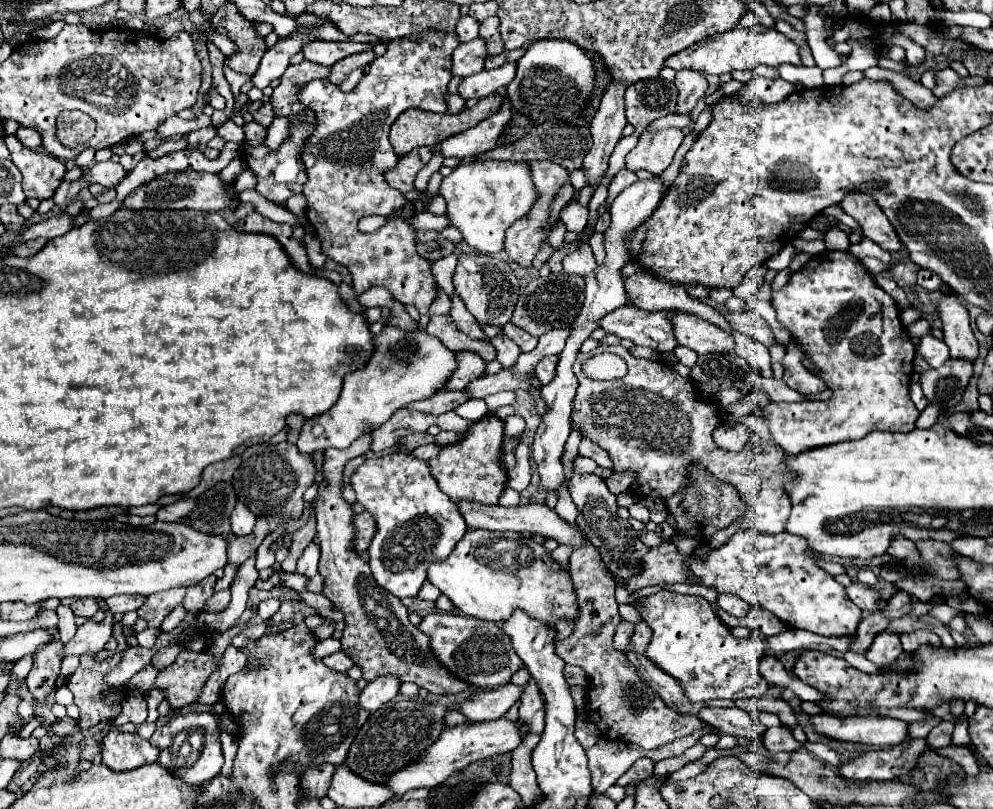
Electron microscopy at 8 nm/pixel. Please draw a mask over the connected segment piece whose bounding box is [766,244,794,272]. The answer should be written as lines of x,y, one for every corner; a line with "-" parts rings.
788,244
788,246
784,246
776,256
772,256
772,258
766,262
766,266
772,268
772,270
776,270
776,272
780,272
780,270
788,268
788,264
790,264
792,258
794,258
794,250
792,250
792,246

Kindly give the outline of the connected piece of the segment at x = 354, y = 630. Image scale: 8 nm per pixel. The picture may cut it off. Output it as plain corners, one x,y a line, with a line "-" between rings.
370,434
360,436
346,450
328,448
324,450
324,476
328,486
318,492
316,518
318,518
318,540
320,540
320,574
324,578
322,594
332,600
332,604
344,614
346,628
342,632
342,652
346,652
356,666
362,670
366,682
376,680
378,676
396,676
400,682
414,682
420,688
426,688
432,694
456,694
462,690
476,690
466,682
456,680
448,674
442,664
432,656
428,638
410,624
408,610
400,598
384,592
370,574
368,564
362,556
356,556
352,550
354,528
352,528
352,506
342,498
342,470
344,464
356,456
362,456
370,446

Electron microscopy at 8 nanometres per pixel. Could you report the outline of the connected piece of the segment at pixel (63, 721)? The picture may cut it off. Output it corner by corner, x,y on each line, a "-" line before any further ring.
70,716
58,718
58,720
54,720
54,722
50,724
52,734
56,734
58,738
68,738
68,736
72,736
72,734
76,732
76,728
78,728
78,724
74,724
74,720
72,720

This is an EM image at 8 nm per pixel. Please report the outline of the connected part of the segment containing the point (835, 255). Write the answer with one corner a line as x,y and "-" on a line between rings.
824,250
822,254
812,256
810,262
804,264
804,268
790,276
788,284
780,292
772,294
772,304
778,312
778,320
804,346
808,356
820,368
820,378
828,384
828,388
832,388
832,396
824,402
804,402
800,406
772,402
768,408
764,408
768,430
774,436
776,444
780,444
788,454
798,454
816,446
860,440
872,430
914,430
914,422
920,416
918,408
908,396
910,376
914,370
912,360
916,356
914,344
902,326
896,302
872,280
870,272
862,268
862,262
856,256
852,256
850,252
832,250

